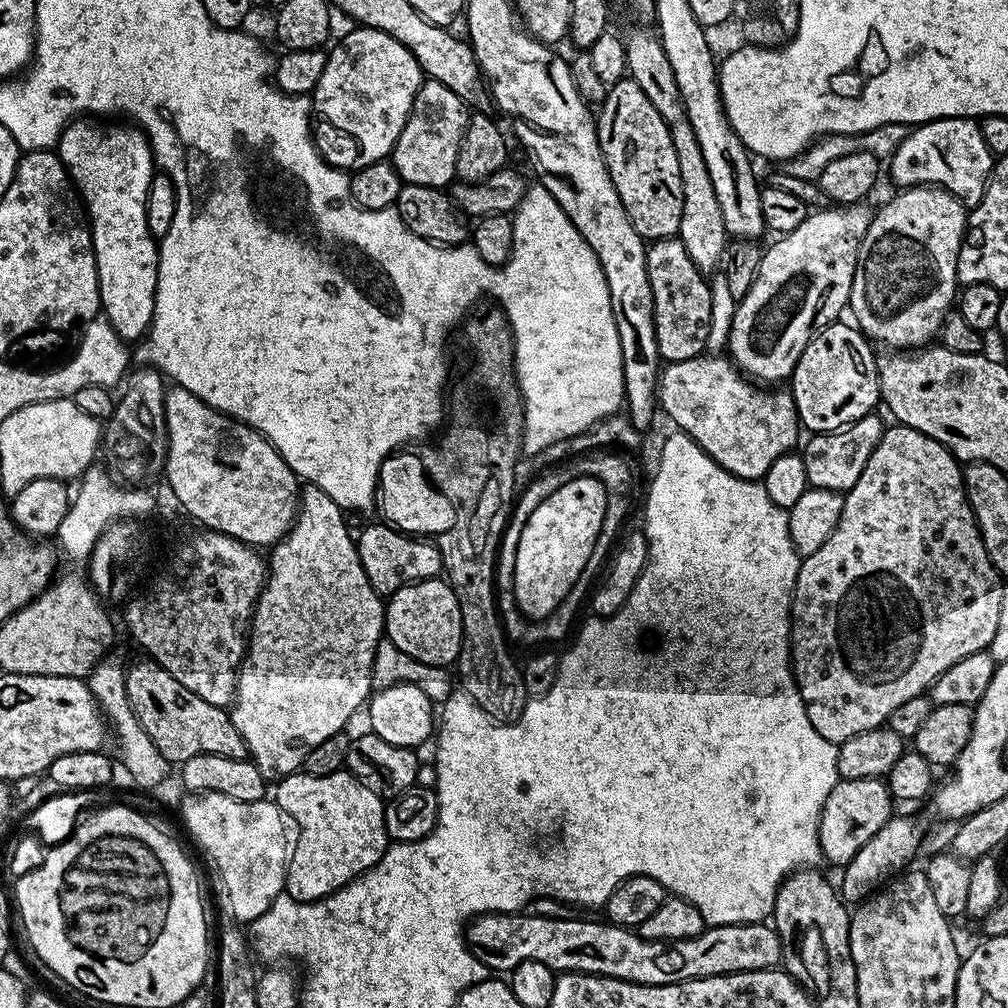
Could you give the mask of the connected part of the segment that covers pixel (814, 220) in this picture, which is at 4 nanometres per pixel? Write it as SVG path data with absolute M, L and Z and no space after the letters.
M861 202L847 206L828 206L825 212L813 211L802 222L802 226L798 226L798 230L783 233L773 239L776 241L769 248L763 249L764 257L758 266L754 286L750 286L746 298L737 303L726 345L727 355L745 376L756 382L787 381L814 333L841 319L840 311L849 307L848 299L854 282L856 257L860 255L860 244L864 241L874 215L873 209L868 209L866 205Z

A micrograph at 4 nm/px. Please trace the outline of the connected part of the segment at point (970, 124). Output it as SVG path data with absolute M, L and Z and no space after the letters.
M948 116L945 120L932 120L928 124L921 124L909 131L908 137L900 143L898 150L892 153L892 180L901 189L917 186L931 186L944 188L954 196L959 196L965 209L971 210L978 206L984 197L988 185L988 175L992 172L994 157L986 146L986 138L982 138L982 130L975 119L962 116Z

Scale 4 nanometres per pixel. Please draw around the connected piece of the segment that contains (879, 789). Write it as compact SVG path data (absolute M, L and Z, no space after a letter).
M883 779L837 780L820 815L820 851L823 859L847 866L854 854L858 854L858 850L862 850L862 846L866 846L866 842L870 842L870 838L874 838L874 834L878 834L878 830L893 819L892 807L894 801Z

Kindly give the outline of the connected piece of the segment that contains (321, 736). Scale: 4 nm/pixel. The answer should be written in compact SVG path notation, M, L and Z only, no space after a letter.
M305 483L300 490L300 506L296 519L292 521L292 529L271 549L272 560L270 556L266 564L264 588L260 592L260 598L252 613L250 639L244 653L244 661L240 663L240 671L236 678L236 699L230 705L230 715L238 734L242 734L242 738L246 742L249 757L255 763L266 766L269 777L283 778L301 771L306 754L310 754L310 750L314 750L314 746L322 746L322 742L326 742L326 738L341 735L345 731L344 727L347 726L348 719L359 708L361 711L365 707L374 688L372 667L374 666L374 654L385 635L384 610L386 604L380 593L374 590L374 586L370 586L370 578L366 578L366 570L360 561L360 551L356 548L353 533L352 536L348 533L348 524L344 521L344 516L346 517L345 509L340 508L338 502L334 502L334 498L330 498L330 494L326 494L326 490L322 490L317 484Z

